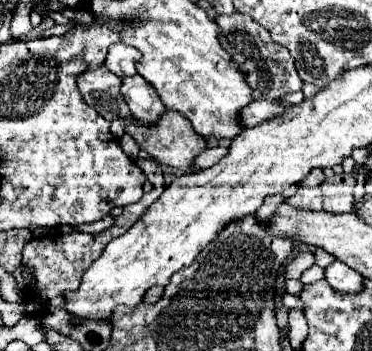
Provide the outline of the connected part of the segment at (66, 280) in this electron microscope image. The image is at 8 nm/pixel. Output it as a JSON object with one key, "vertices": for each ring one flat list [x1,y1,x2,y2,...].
{"vertices":[[56,233,56,235,30,239,24,245,22,263,26,267,30,267,34,281,36,281,32,293,36,291,36,295,42,295,42,301,38,301,38,307,62,307,64,291,79,287,86,267,90,267,90,263,102,255,108,241,110,241,110,237,106,237,102,233,96,233,96,235,90,235,90,233]]}

